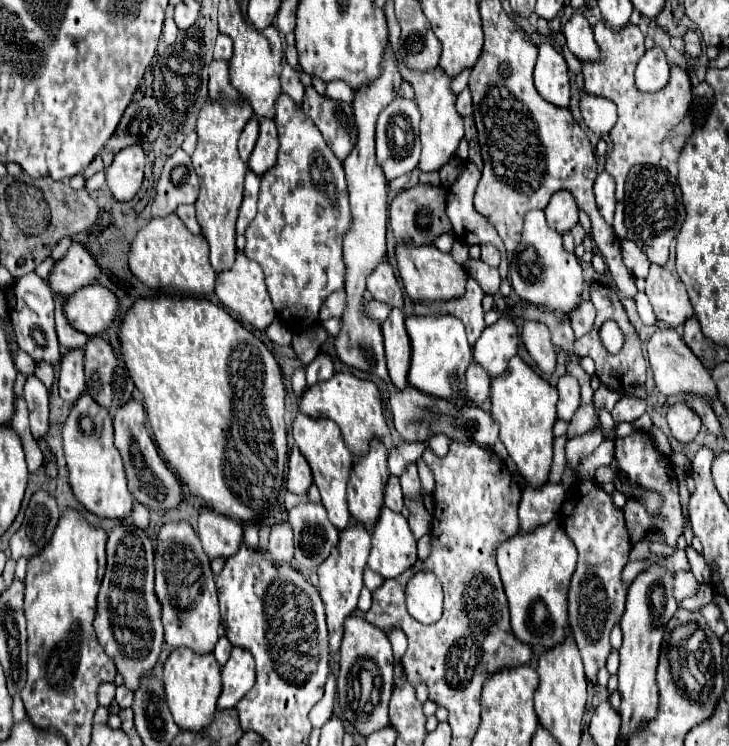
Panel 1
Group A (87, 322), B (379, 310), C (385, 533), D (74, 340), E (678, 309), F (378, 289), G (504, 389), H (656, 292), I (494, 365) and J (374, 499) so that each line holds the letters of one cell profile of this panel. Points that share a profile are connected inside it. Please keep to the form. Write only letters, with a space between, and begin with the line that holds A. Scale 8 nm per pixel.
A
B
C
D
E H
F
G
I
J

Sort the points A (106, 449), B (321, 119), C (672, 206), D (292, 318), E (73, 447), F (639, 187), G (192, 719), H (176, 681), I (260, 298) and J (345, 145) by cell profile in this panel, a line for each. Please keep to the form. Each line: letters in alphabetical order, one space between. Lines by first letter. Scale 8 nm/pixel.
A E
B J
C F
D
G H
I

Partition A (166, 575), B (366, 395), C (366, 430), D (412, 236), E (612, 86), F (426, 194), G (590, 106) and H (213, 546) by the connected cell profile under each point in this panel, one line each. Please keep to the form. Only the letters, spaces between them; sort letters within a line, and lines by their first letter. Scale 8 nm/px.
A
B C
D F
E
G
H

